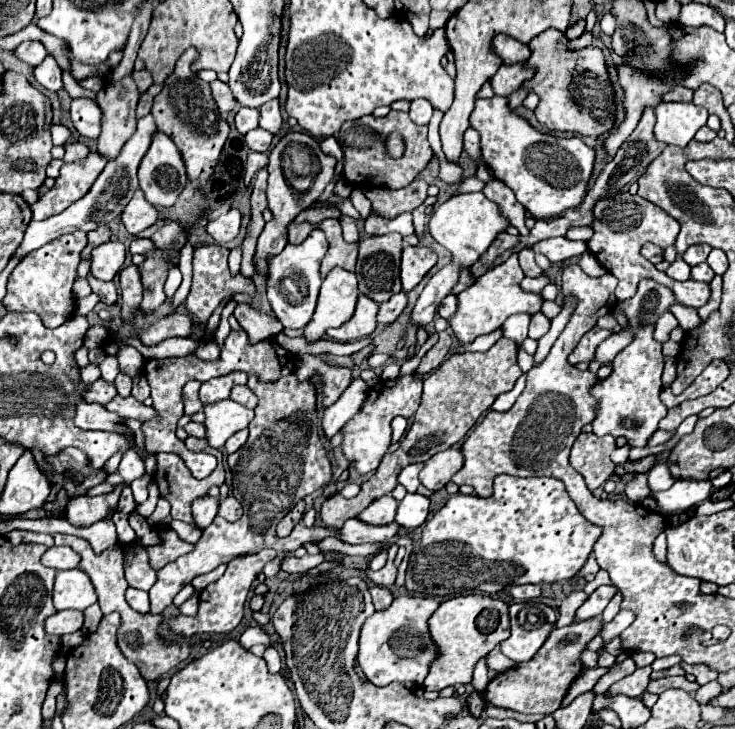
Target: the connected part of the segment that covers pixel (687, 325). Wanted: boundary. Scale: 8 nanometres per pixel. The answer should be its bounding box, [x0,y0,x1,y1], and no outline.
[668,304,700,330]

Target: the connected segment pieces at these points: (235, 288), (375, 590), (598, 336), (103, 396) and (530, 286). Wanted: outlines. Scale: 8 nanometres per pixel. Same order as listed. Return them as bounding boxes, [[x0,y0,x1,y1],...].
[[186,246,254,322],[370,586,394,610],[568,326,612,364],[82,378,116,404],[520,274,550,294]]

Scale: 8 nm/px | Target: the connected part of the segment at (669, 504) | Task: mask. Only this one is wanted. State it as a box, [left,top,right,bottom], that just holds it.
[648,480,712,512]

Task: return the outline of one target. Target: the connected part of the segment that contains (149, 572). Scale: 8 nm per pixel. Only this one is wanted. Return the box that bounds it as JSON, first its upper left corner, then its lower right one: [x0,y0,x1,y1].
[120,544,156,590]

